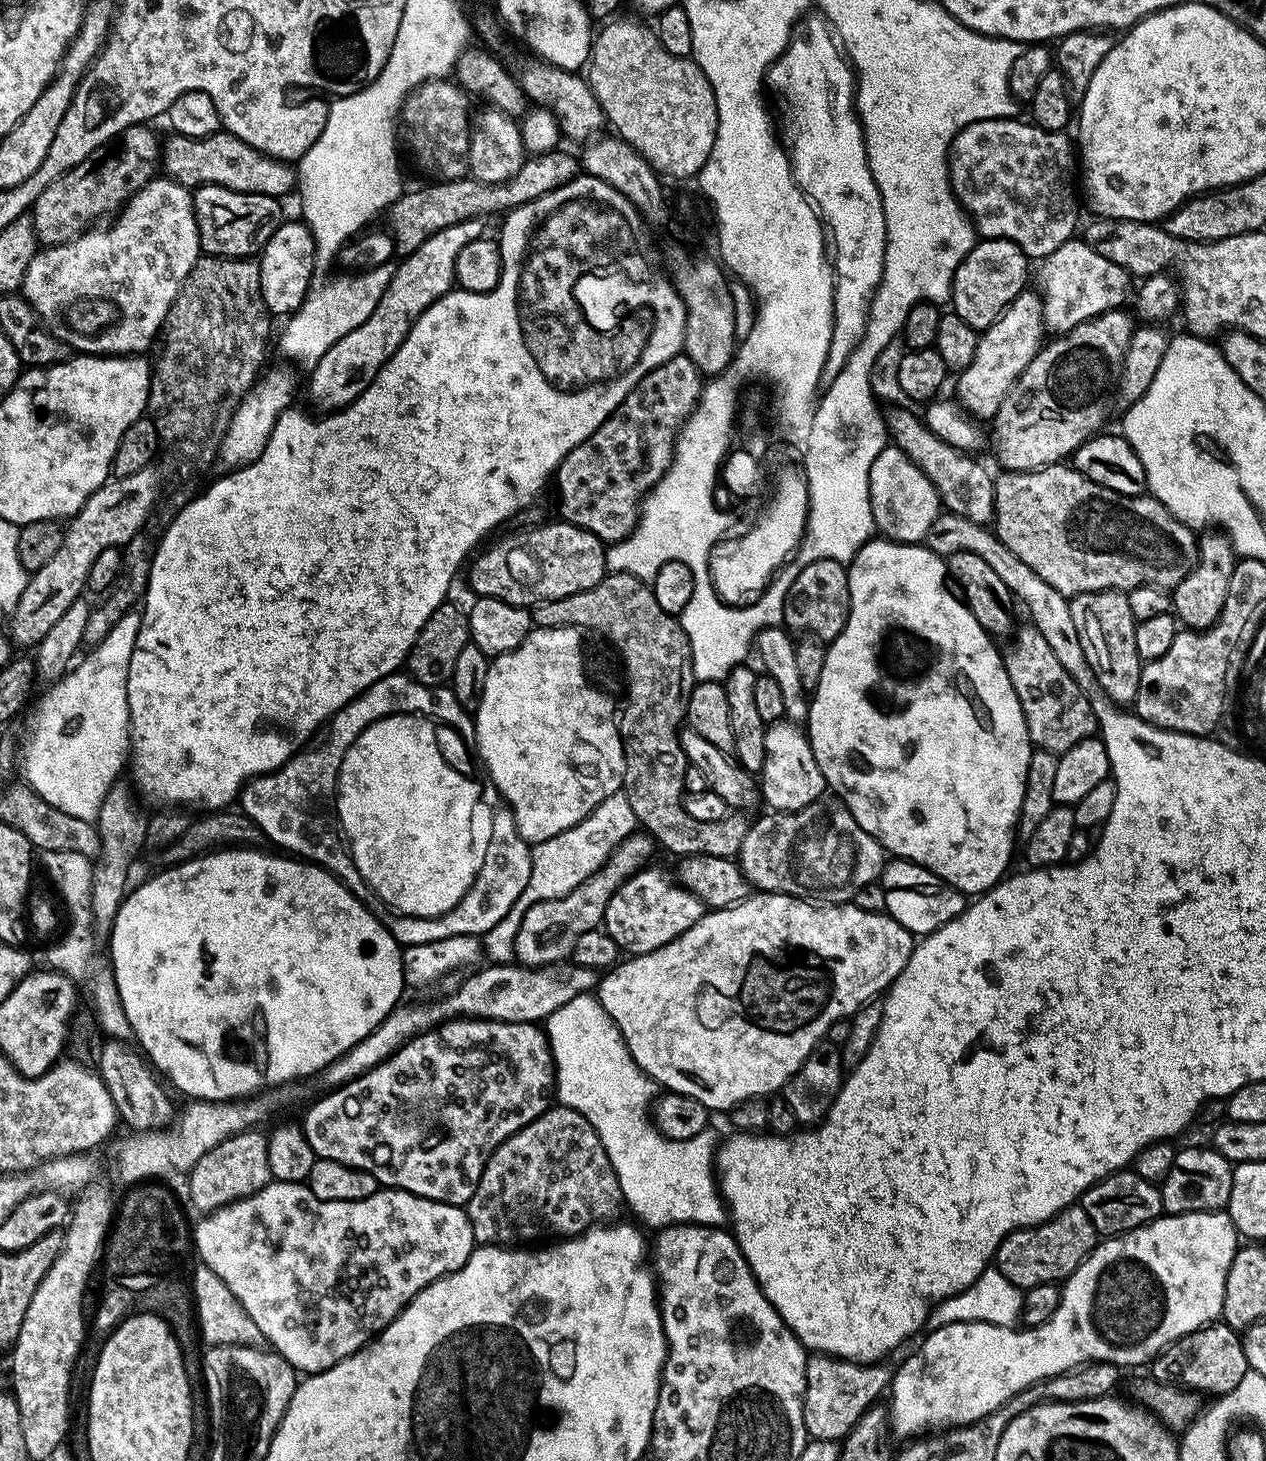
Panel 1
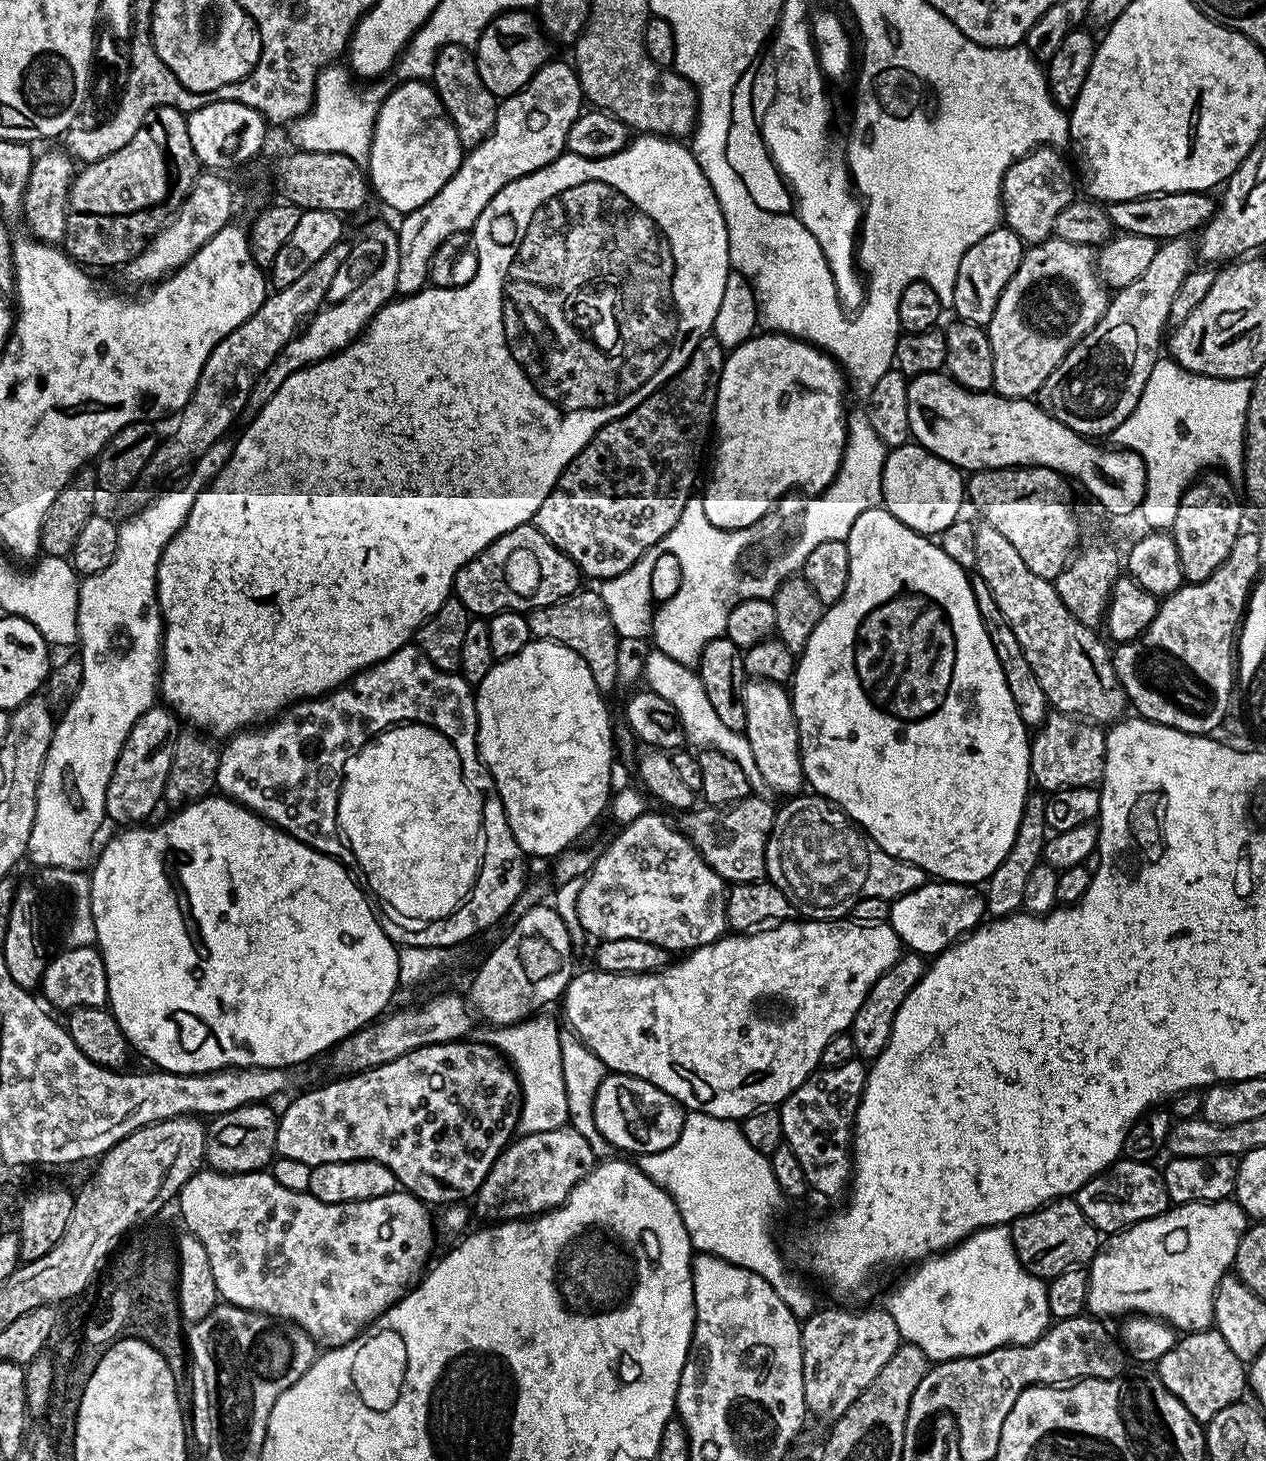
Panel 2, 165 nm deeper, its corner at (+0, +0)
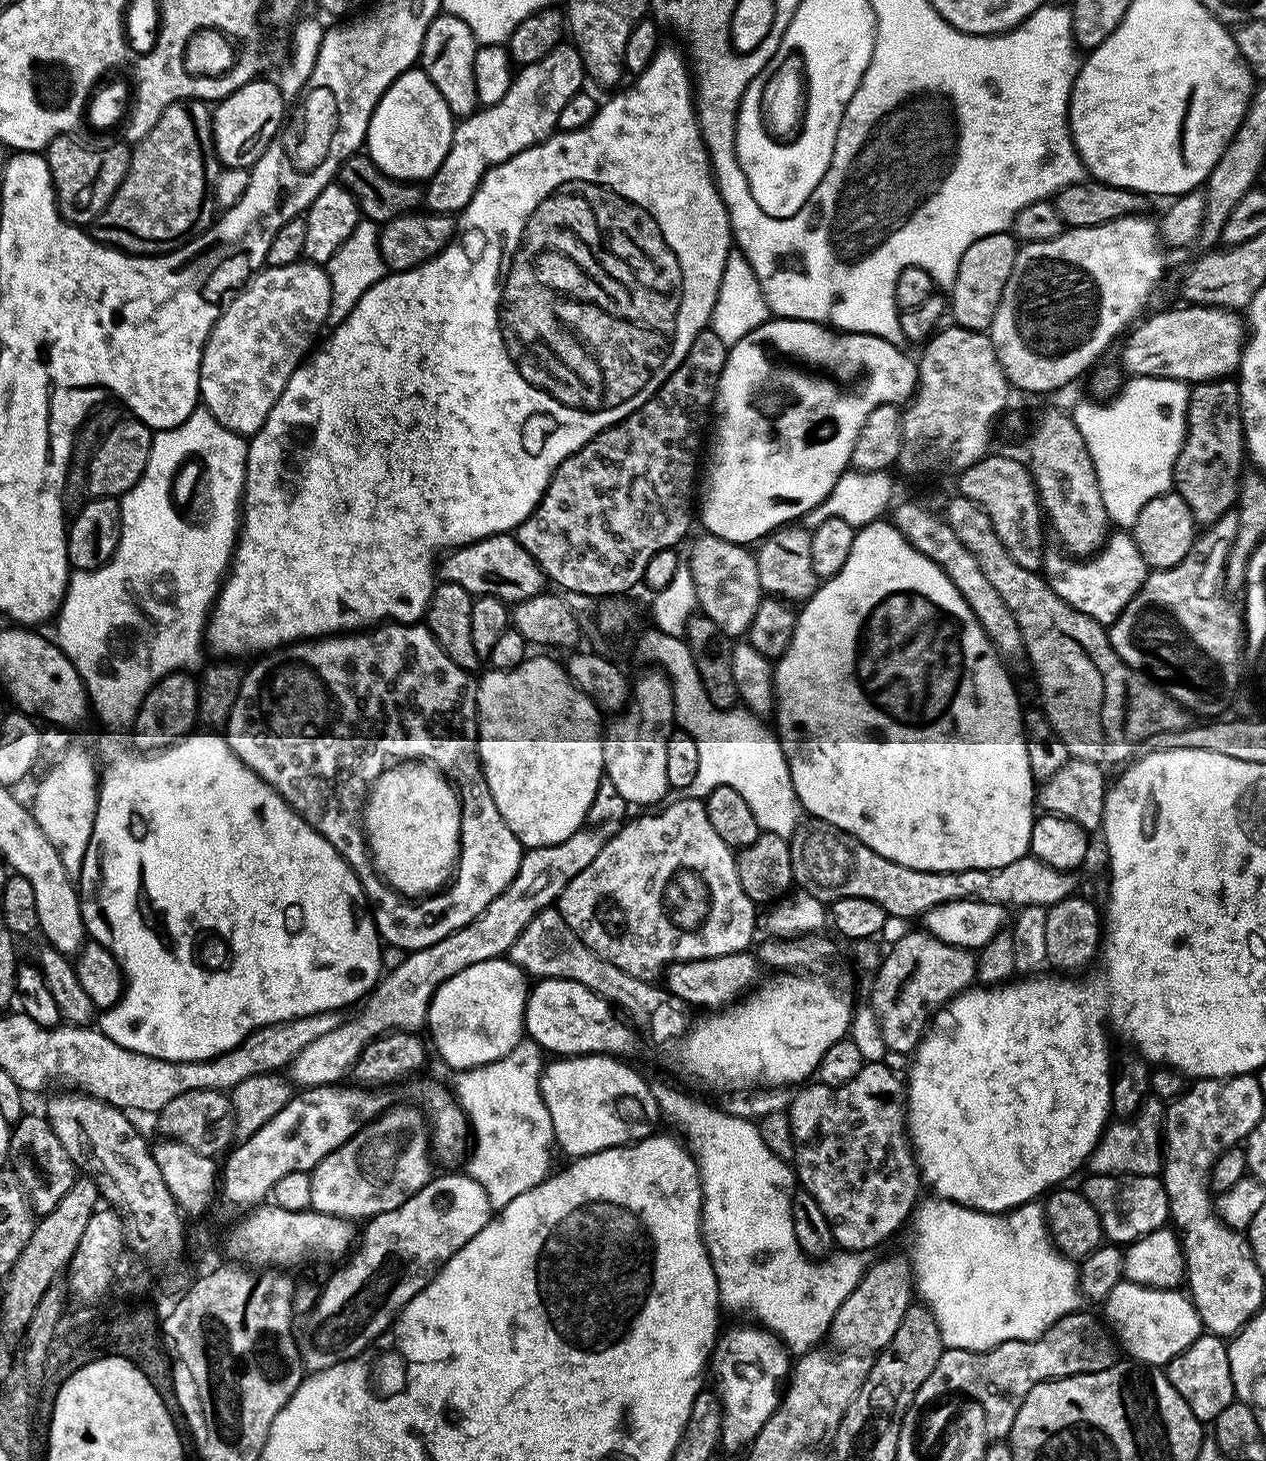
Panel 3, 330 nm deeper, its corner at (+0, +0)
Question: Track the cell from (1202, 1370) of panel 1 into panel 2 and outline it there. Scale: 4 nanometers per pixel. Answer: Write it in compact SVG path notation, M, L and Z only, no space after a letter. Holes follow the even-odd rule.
M1212 1326L1181 1335L1173 1348L1162 1354L1158 1361L1158 1375L1166 1390L1170 1390L1170 1394L1190 1410L1192 1417L1201 1422L1212 1420L1214 1414L1226 1410L1226 1406L1241 1403L1245 1399L1244 1388L1246 1392L1250 1384L1245 1361L1230 1350L1226 1338Z

